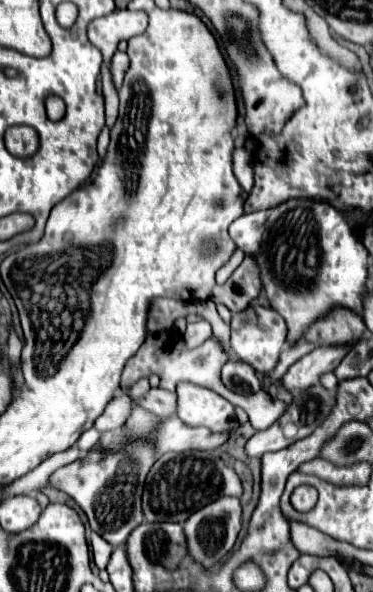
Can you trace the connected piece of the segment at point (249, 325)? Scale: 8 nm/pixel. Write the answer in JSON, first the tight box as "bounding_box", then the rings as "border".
{"bounding_box":[231,306,287,372],"border":[[[249,306],[243,312],[233,314],[231,318],[231,348],[243,362],[247,362],[259,372],[273,370],[281,354],[281,348],[285,344],[285,336],[287,336],[287,328],[283,318],[277,312],[263,306]]]}

